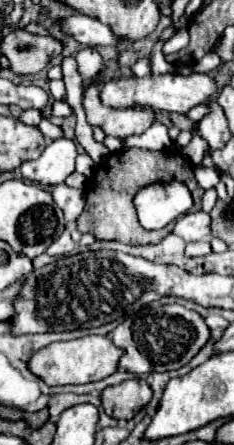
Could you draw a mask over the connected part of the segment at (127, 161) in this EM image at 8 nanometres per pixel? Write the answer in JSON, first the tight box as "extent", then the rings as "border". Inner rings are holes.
{"extent":[78,148,204,244],"border":[[[130,148],[126,152],[110,154],[104,162],[98,164],[98,170],[92,180],[92,188],[86,188],[86,208],[78,218],[78,230],[82,234],[92,234],[96,240],[118,240],[124,244],[158,244],[164,236],[168,236],[170,228],[162,230],[144,230],[136,218],[136,210],[132,204],[132,196],[138,188],[148,186],[152,180],[164,180],[164,178],[176,178],[188,184],[194,206],[192,212],[200,210],[200,200],[204,190],[198,186],[194,178],[194,166],[188,162],[180,152],[176,150],[144,150],[144,148]]]}

